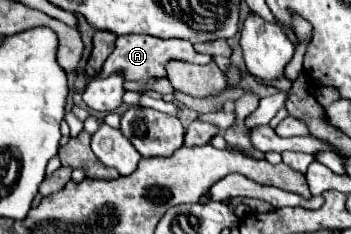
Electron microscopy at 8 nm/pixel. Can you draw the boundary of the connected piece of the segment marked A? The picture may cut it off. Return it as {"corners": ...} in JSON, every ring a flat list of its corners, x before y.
{"corners":[[121,35,117,37,113,53,107,57,99,77,109,77,113,73,121,73,125,81,139,81,147,83,149,79,165,79,167,71,165,65,169,61,187,61,187,63,197,63,197,65,207,65,211,63,209,55,201,55,193,49,193,43,185,39,159,39,151,35]]}

